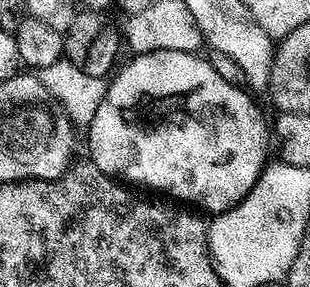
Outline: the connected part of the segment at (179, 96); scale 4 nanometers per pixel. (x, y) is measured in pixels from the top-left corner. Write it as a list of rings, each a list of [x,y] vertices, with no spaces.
[[[156,50],[155,52],[130,57],[130,62],[123,68],[121,66],[112,75],[112,78],[114,77],[113,82],[111,78],[111,81],[106,85],[105,95],[99,104],[99,112],[95,112],[95,120],[91,120],[91,124],[87,128],[90,154],[88,154],[88,157],[93,165],[100,168],[102,172],[108,174],[114,180],[120,180],[125,184],[138,182],[141,186],[150,186],[153,190],[162,190],[163,193],[170,194],[170,196],[165,195],[170,199],[180,200],[182,203],[192,204],[194,207],[202,206],[205,210],[213,210],[212,212],[220,212],[230,210],[238,202],[242,202],[259,180],[261,171],[265,169],[267,159],[270,157],[268,154],[271,146],[271,130],[267,122],[261,119],[256,104],[240,90],[242,87],[223,80],[223,76],[219,76],[219,72],[215,72],[212,61],[208,57],[200,58],[201,56],[200,53],[188,50]]]

